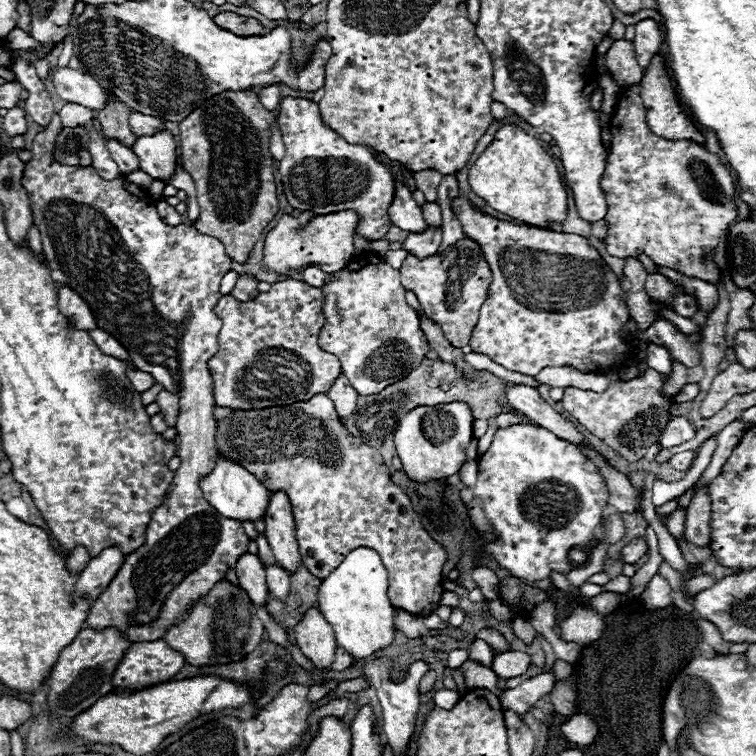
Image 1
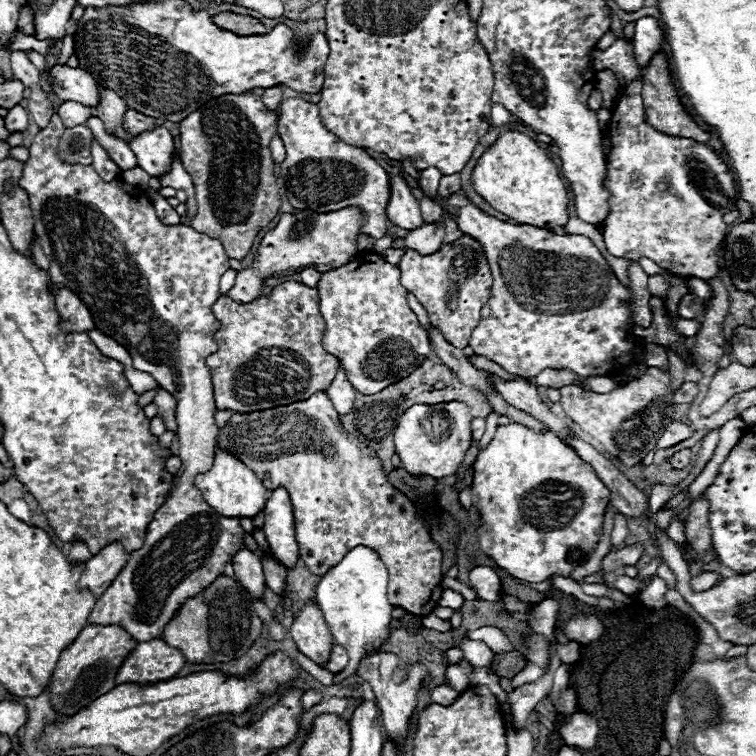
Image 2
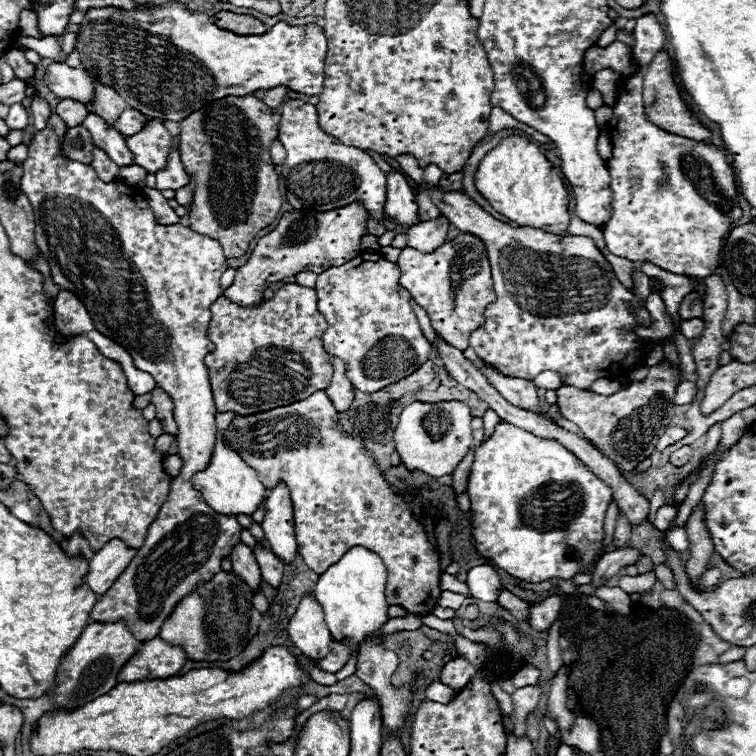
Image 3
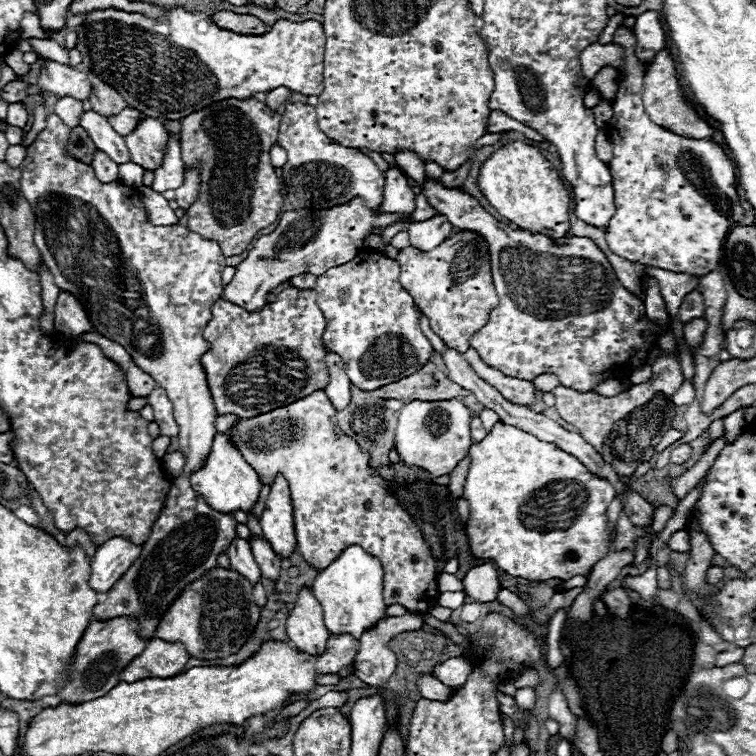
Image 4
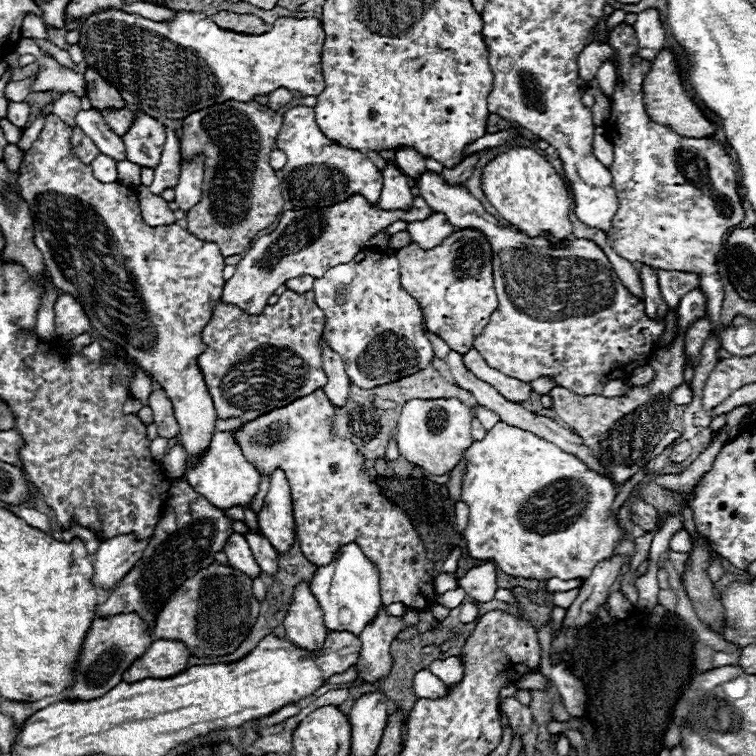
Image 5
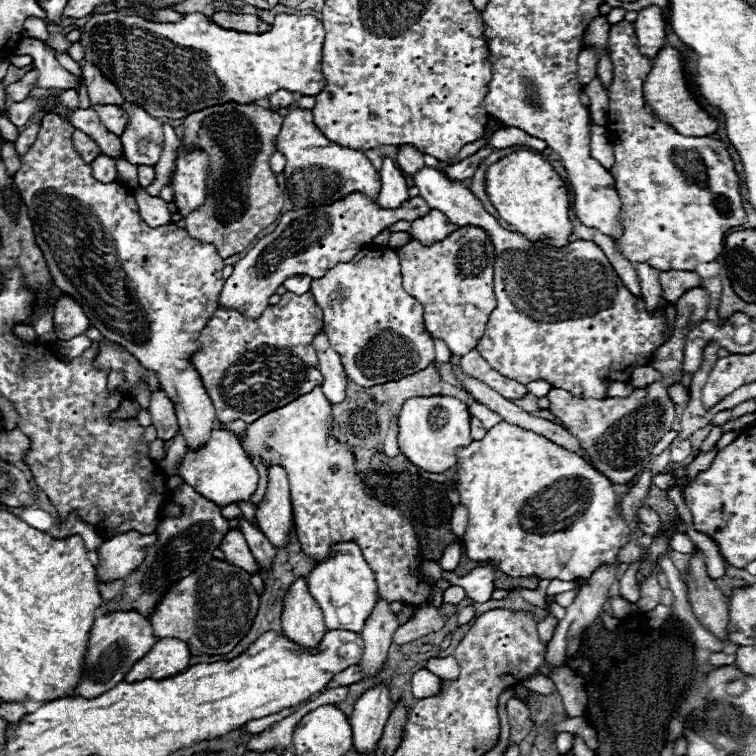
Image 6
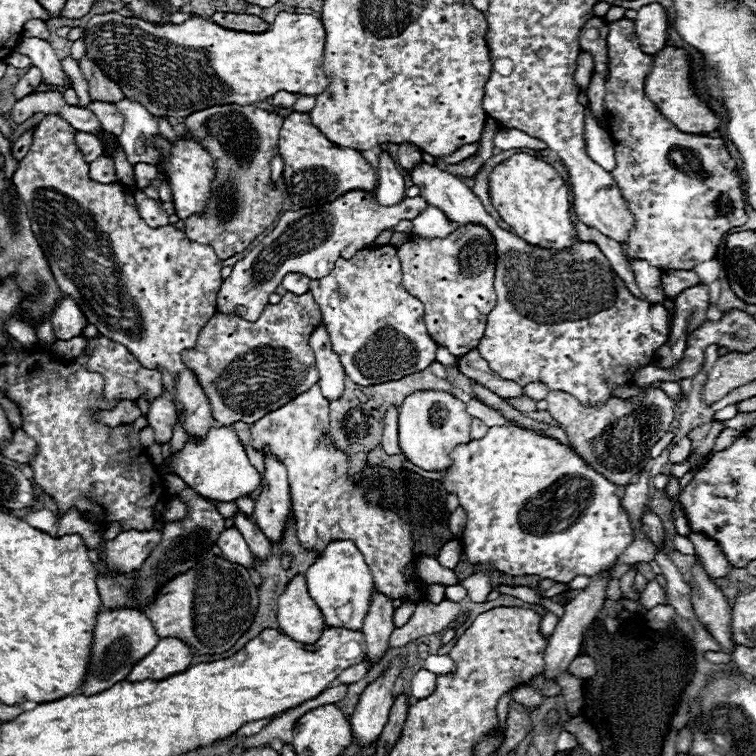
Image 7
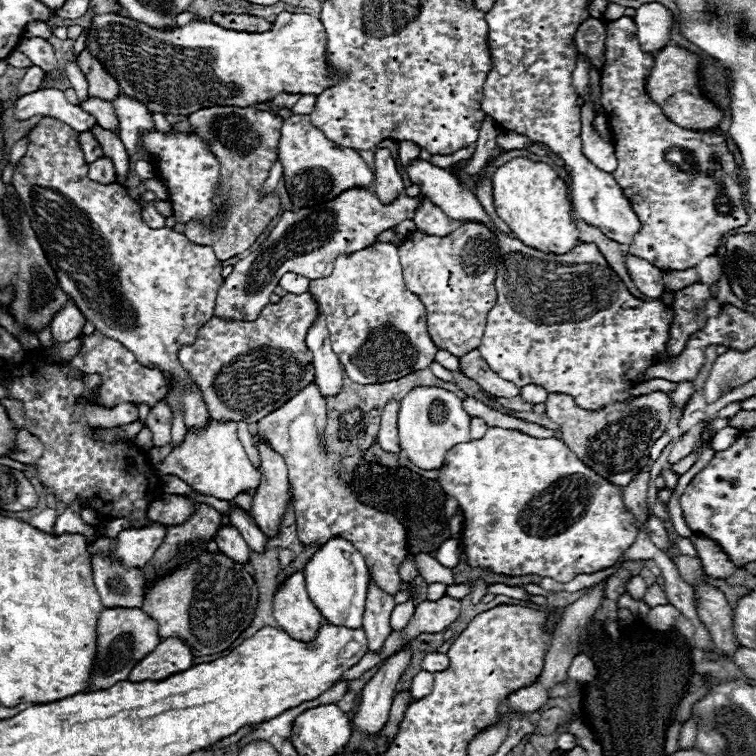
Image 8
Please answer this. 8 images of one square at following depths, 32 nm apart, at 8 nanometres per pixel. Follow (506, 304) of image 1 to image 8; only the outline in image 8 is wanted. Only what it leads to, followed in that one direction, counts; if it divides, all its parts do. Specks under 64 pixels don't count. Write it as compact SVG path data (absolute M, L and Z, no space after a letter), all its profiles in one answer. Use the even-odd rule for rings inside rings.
M416 158L406 166L406 174L410 182L418 184L422 188L422 194L426 194L450 218L492 226L492 220L480 206L478 198L470 190L462 188L448 170L436 168L430 162ZM496 230L496 234L500 244L500 264L494 282L498 300L486 316L484 336L478 346L490 370L518 388L538 384L548 394L568 394L576 406L590 412L598 412L614 402L634 400L636 396L632 396L630 390L640 384L642 374L650 366L662 360L674 310L662 300L648 302L634 298L594 244L580 244L568 254L550 256L524 246L500 230Z

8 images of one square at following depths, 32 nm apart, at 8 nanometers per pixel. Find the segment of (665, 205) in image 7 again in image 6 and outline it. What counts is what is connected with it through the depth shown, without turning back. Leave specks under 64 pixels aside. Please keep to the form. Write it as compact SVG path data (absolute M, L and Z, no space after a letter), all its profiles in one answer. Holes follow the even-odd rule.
M622 20L610 26L608 36L610 60L612 60L612 84L608 88L608 110L610 110L610 134L614 144L616 164L610 170L622 196L626 232L618 240L620 252L630 262L648 262L658 270L694 270L702 262L716 260L722 250L724 236L730 228L746 222L744 200L740 194L740 178L736 164L730 158L726 144L710 136L682 136L670 124L662 122L648 106L642 94L644 78L652 68L652 58L642 56L634 34L634 24Z

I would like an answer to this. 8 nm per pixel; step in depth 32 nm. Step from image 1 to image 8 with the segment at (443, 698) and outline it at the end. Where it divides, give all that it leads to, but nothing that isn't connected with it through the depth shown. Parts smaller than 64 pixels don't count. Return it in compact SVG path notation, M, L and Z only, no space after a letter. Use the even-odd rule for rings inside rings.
M426 670L418 672L418 674L414 676L414 680L412 680L412 686L410 686L412 698L420 700L420 698L428 696L430 690L432 690L432 684L434 684L434 676L432 676L430 672L426 672Z

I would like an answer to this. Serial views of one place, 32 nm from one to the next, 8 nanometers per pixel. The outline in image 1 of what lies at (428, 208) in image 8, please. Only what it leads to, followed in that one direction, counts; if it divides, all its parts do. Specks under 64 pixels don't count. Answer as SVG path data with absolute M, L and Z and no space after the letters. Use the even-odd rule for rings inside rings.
M428 226L424 232L410 232L404 240L404 250L414 252L418 258L426 258L438 252L442 242L442 228Z

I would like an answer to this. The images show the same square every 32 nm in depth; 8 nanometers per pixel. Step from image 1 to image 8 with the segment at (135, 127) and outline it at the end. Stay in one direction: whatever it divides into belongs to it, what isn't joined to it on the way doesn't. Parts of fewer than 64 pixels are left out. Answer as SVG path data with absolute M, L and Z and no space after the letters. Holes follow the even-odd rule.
M88 96L88 100L86 102L80 102L78 106L82 110L90 112L98 120L98 124L102 128L106 128L106 130L116 130L118 128L118 118L116 118L114 108L112 108L112 104L108 100L100 100L100 98Z

